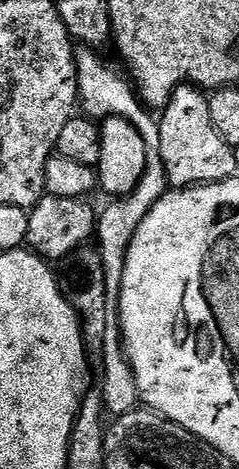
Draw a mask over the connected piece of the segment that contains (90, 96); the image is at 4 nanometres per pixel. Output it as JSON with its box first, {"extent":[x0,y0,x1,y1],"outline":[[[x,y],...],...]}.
{"extent":[78,49,169,417],"outline":[[[83,49],[78,52],[79,65],[79,103],[84,116],[96,121],[102,121],[108,115],[119,115],[125,121],[129,121],[141,133],[141,141],[145,141],[146,169],[138,182],[137,189],[132,194],[112,200],[112,203],[104,212],[100,212],[96,222],[97,250],[102,257],[105,266],[106,279],[106,333],[102,338],[103,363],[103,404],[106,412],[113,417],[124,415],[136,410],[139,403],[139,390],[136,385],[136,375],[132,371],[131,363],[127,359],[123,348],[123,333],[119,330],[118,299],[120,287],[124,277],[124,259],[127,251],[136,235],[141,221],[148,215],[153,205],[166,195],[169,190],[167,170],[161,161],[161,133],[159,132],[159,119],[148,108],[144,107],[136,88],[126,78],[122,79],[109,64],[103,59],[98,59],[96,52],[91,49]]]}

